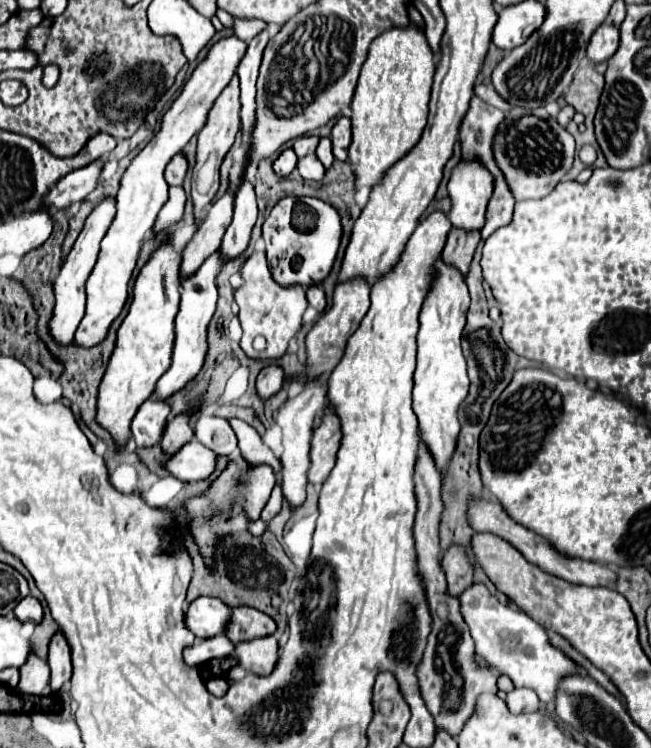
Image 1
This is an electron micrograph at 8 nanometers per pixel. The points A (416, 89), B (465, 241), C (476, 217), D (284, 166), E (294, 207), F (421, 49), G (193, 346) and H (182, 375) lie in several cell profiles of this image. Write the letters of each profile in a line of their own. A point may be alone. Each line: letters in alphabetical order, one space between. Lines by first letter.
A F
B
C
D
E
G H

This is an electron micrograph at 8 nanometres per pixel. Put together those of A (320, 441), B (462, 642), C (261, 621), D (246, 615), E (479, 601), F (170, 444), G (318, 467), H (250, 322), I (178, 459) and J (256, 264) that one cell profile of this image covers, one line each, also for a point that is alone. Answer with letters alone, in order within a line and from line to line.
A G
B
C D
E
F
H J
I

